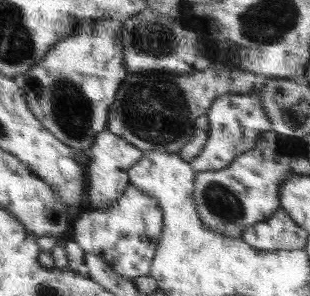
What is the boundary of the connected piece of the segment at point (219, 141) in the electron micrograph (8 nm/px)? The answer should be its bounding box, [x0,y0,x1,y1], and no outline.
[190,87,272,172]

